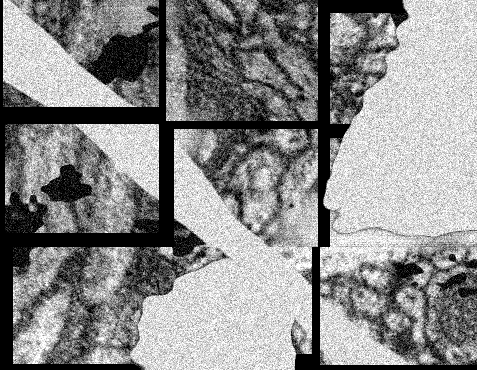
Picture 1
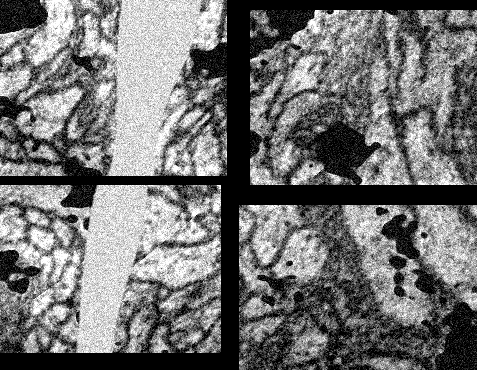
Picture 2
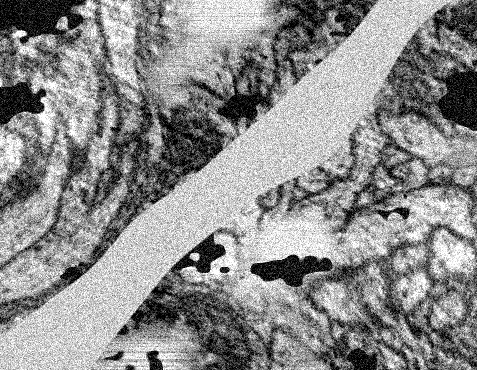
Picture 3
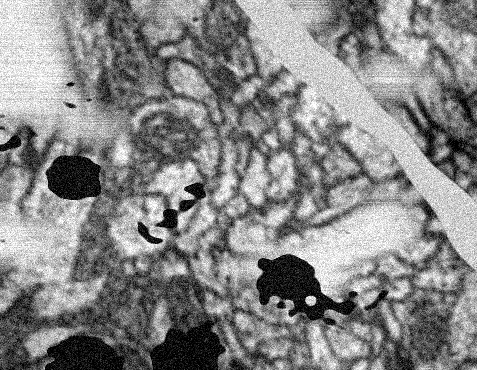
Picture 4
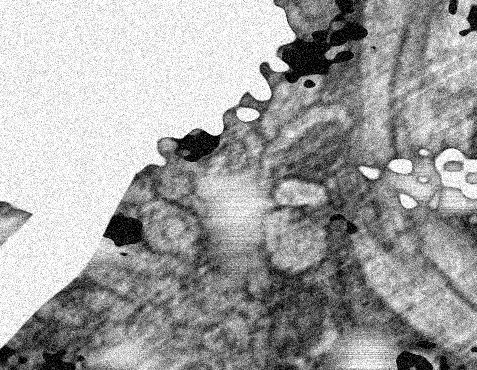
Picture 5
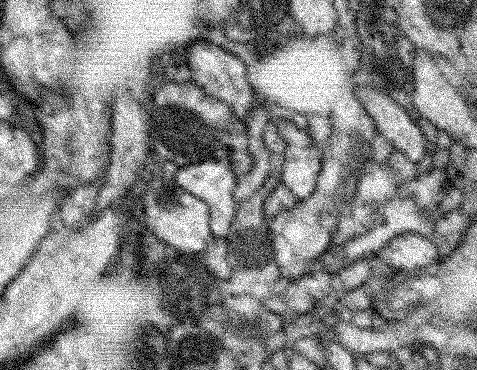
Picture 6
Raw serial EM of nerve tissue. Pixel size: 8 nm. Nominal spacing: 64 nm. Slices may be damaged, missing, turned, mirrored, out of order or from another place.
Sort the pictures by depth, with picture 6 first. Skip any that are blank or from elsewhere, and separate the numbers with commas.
6, 5, 3, 4, 2, 1

